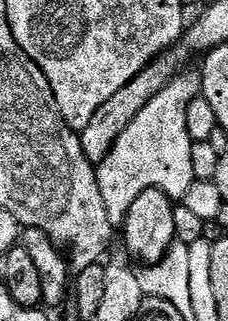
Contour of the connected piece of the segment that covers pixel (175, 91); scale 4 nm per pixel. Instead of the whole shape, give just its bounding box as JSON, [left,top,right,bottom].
[96,74,199,220]

